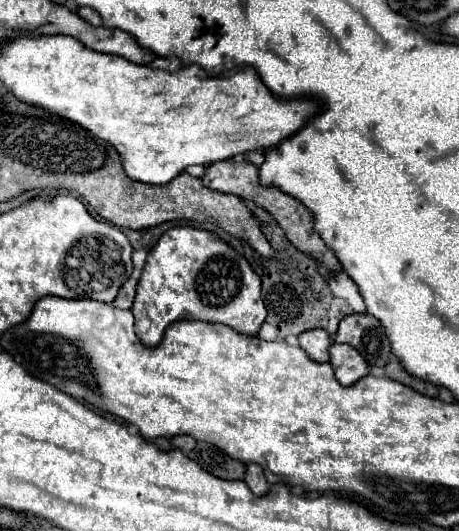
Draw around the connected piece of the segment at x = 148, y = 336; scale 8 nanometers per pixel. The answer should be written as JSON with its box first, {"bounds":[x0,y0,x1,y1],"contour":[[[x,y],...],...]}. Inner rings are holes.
{"bounds":[131,227,267,347],"contour":[[[171,227],[161,235],[161,239],[151,249],[145,261],[131,311],[135,317],[135,333],[147,347],[155,347],[163,339],[165,329],[179,319],[225,323],[237,333],[257,335],[261,323],[267,317],[267,309],[261,301],[261,279],[251,269],[247,259],[241,253],[237,253],[231,245],[227,245],[223,239],[211,237],[209,231],[195,227]]]}

